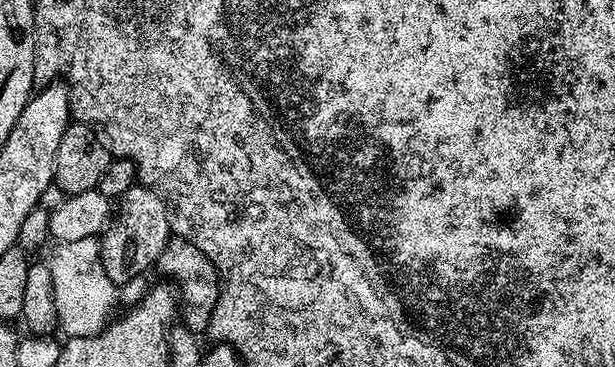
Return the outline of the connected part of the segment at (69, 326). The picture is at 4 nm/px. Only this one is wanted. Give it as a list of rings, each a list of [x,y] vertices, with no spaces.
[[[86,237],[62,242],[54,248],[56,250],[49,257],[48,266],[52,273],[60,331],[70,338],[99,334],[112,319],[119,296],[116,286],[111,280],[106,280],[107,276],[103,272],[100,241],[96,237]]]

